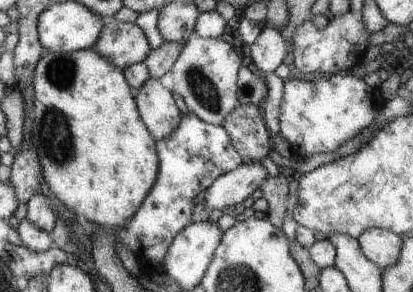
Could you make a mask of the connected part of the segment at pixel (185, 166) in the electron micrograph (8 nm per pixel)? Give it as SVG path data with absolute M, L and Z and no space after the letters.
M191 112L181 113L180 125L170 137L156 141L156 153L158 179L152 191L146 195L144 203L138 207L126 227L110 231L115 243L131 250L140 261L143 271L150 274L149 267L152 270L162 269L162 261L170 244L180 231L192 223L194 199L198 193L243 163L241 155L231 145L224 126L204 122Z

